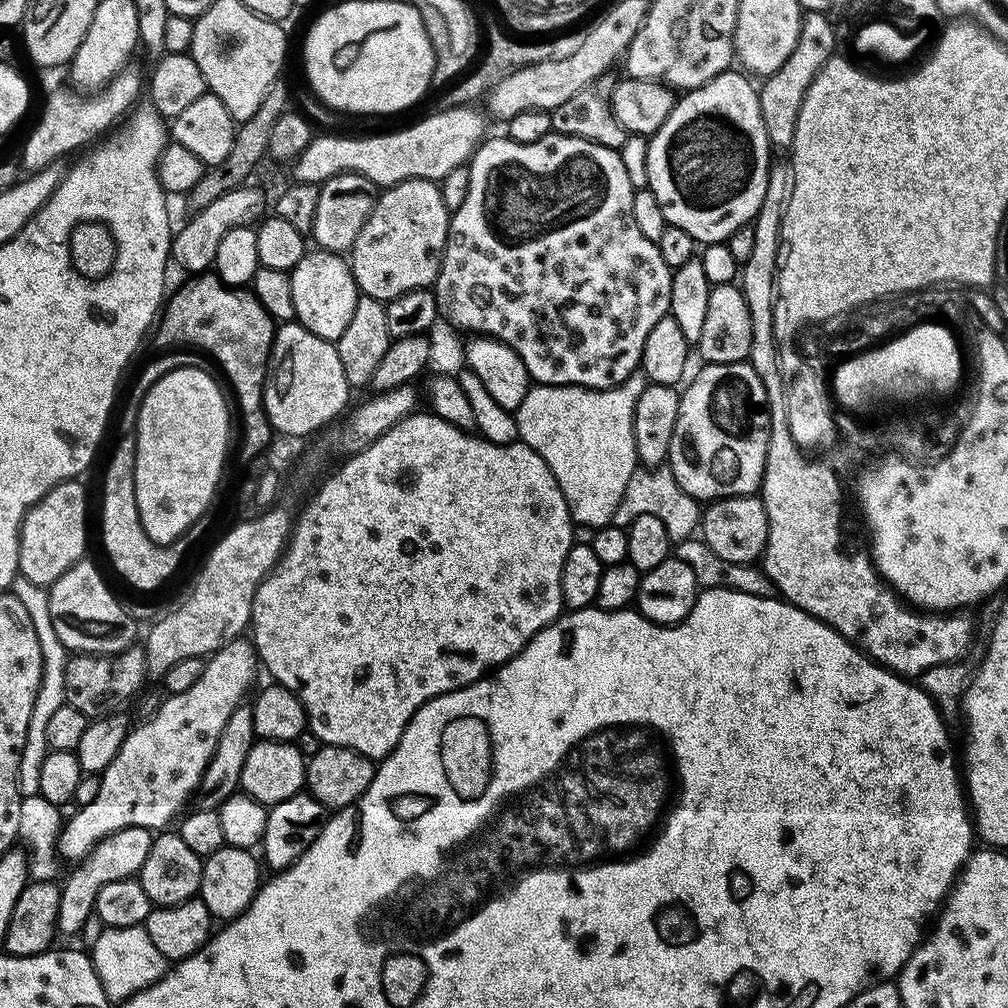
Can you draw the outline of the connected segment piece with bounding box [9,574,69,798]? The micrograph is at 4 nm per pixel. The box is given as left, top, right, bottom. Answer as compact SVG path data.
M19 574L13 576L9 587L22 606L25 607L30 620L34 624L35 634L38 636L38 642L42 651L43 660L43 681L40 683L39 693L36 695L35 710L31 712L30 726L27 728L27 742L23 747L23 756L19 762L19 778L17 784L20 788L21 797L37 797L41 786L41 768L42 762L49 752L46 742L46 725L51 714L58 710L58 706L65 703L65 666L68 661L68 649L65 647L58 634L54 633L52 615L49 612L48 591L45 587L30 583L28 578Z

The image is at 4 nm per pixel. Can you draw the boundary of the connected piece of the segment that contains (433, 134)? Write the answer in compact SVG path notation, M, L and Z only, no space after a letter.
M465 106L463 108L441 107L440 112L412 124L409 128L400 128L397 132L384 132L381 136L320 136L313 135L312 141L302 150L302 154L294 161L295 179L302 184L323 184L330 177L346 172L355 172L357 176L365 176L371 184L391 186L402 180L443 180L450 170L461 167L480 147L485 139L484 116L479 107Z

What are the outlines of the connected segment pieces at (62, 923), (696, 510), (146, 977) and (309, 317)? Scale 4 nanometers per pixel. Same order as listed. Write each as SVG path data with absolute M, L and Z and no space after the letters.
M127 828L110 834L105 840L96 844L94 851L79 864L69 876L68 881L63 881L60 889L60 906L58 908L57 933L75 937L83 928L86 918L94 912L98 890L106 886L106 882L118 882L135 877L139 873L142 862L146 862L146 854L150 850L153 833L147 828Z
M666 464L656 467L638 466L627 482L623 492L622 502L614 512L611 525L616 528L627 529L639 515L651 514L659 518L666 525L668 535L674 544L687 540L695 535L694 530L699 529L702 520L702 508L699 501L686 495L677 479L674 478L672 468Z
M143 925L105 928L90 950L90 955L99 981L102 982L103 992L109 1003L112 1004L119 1004L123 1000L128 1000L134 993L148 988L160 980L170 967L170 962L155 949L154 942L151 941Z
M327 250L315 251L305 251L290 273L296 320L306 330L318 334L318 338L335 342L342 338L342 330L346 330L362 293L356 286L349 261L343 255Z

